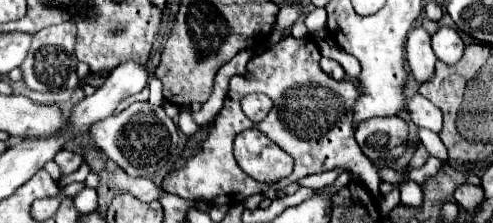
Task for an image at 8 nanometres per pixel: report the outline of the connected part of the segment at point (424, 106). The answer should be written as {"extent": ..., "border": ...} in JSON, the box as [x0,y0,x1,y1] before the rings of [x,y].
{"extent":[407,96,441,132],"border":[[[413,96],[407,102],[407,108],[409,108],[411,120],[417,128],[427,128],[427,130],[433,130],[433,132],[441,130],[441,110],[435,108],[427,98]]]}

